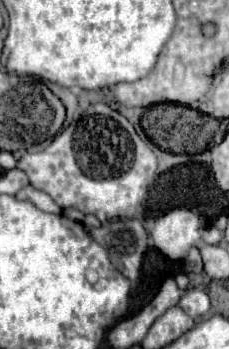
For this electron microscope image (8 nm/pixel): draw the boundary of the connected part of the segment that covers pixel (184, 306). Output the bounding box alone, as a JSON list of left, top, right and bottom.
[179,288,209,318]

